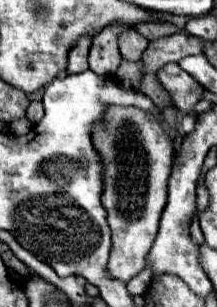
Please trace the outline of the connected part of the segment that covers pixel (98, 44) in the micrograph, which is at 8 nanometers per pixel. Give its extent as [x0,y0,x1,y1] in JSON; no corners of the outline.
[89,26,125,76]

